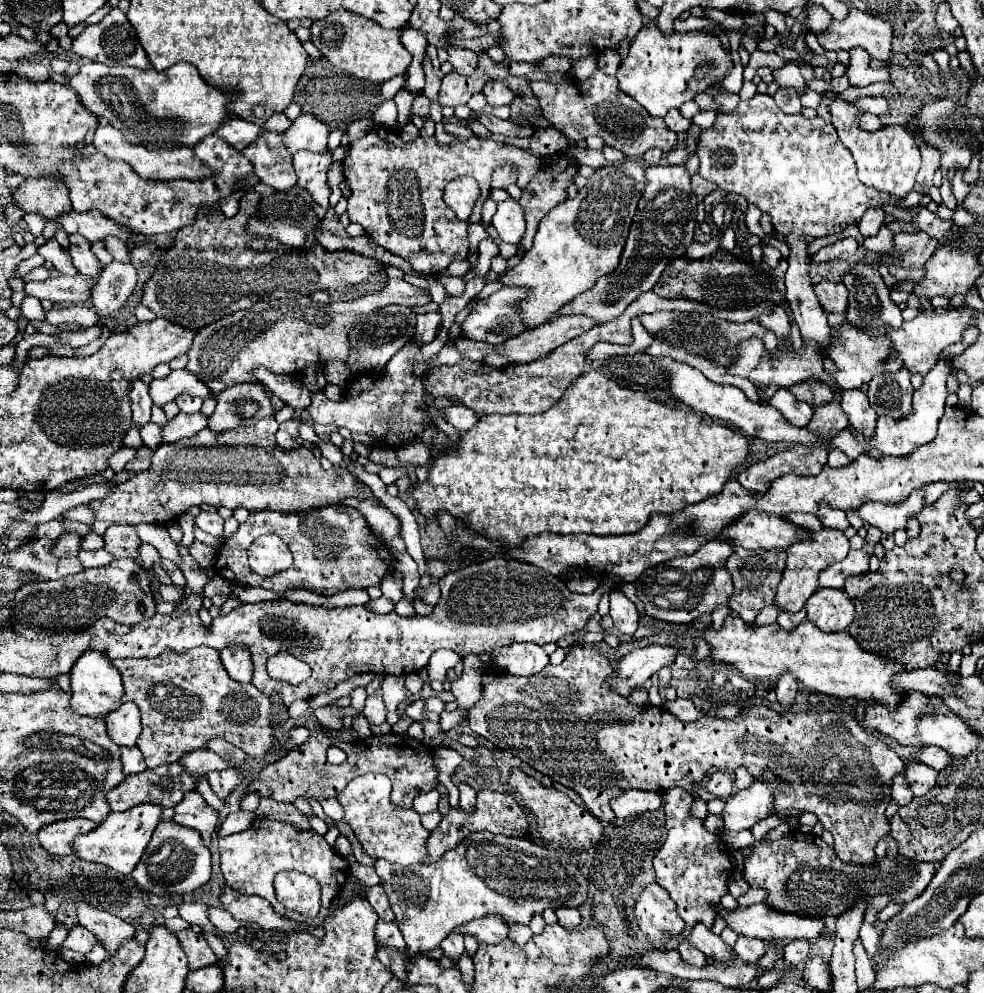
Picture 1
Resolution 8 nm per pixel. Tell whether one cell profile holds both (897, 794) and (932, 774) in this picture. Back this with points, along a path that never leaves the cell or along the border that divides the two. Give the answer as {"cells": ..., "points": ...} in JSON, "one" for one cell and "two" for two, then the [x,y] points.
{"cells":"two","points":[[904,776],[908,780],[908,783],[912,788],[914,798]]}

